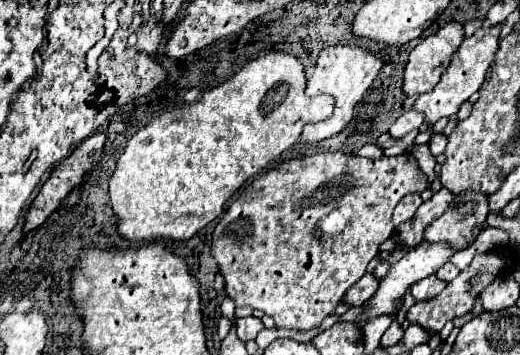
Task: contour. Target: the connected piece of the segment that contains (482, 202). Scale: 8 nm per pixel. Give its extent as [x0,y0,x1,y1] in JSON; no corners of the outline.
[424,191,490,249]

